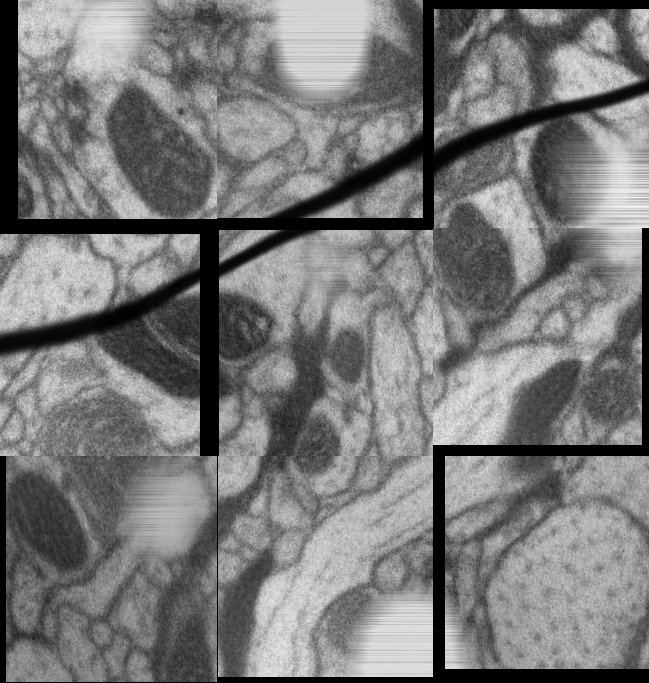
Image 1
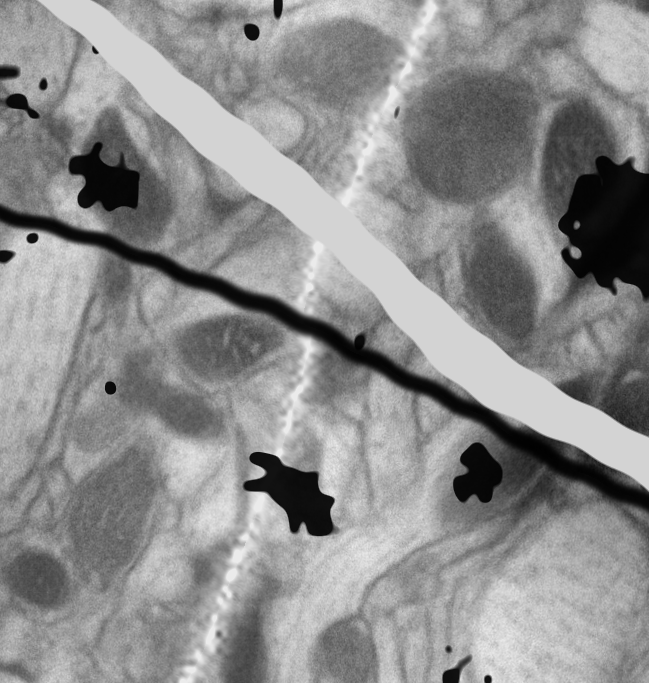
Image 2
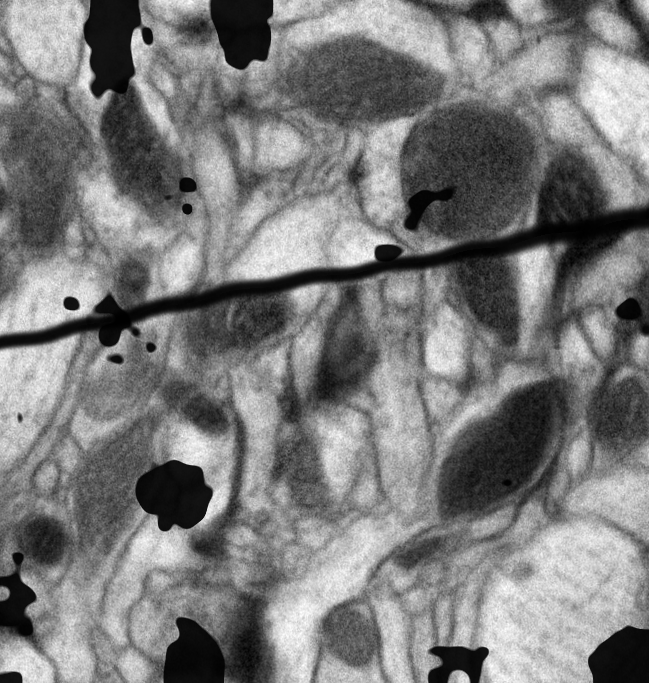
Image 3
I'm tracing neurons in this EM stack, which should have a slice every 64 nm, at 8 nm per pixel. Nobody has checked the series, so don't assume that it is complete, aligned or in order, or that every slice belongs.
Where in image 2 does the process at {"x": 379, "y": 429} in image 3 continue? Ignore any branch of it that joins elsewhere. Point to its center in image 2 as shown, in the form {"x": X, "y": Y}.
{"x": 388, "y": 440}

